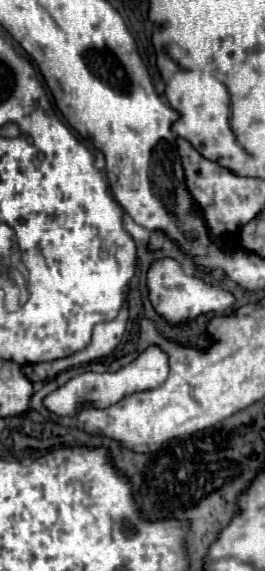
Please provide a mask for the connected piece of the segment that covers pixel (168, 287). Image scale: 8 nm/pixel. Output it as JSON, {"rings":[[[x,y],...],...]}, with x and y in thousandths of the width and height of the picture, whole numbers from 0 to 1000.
{"rings":[[[649,452],[574,457],[574,464],[551,478],[551,499],[558,499],[558,520],[581,534],[581,541],[611,555],[626,555],[626,562],[642,562],[642,566],[687,566],[709,555],[740,555],[740,552],[762,552],[762,548],[845,545],[883,531],[883,520],[860,510],[792,503],[770,492],[702,482],[687,475],[687,468]]]}

